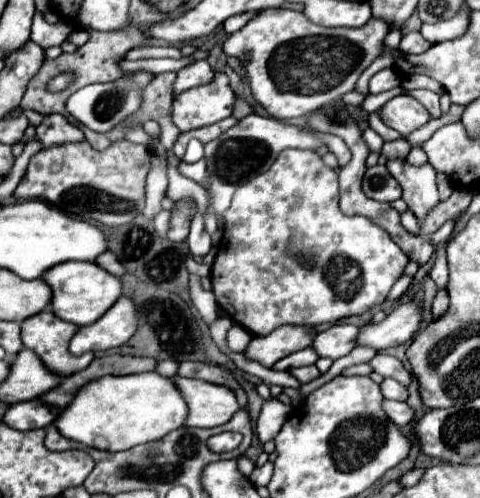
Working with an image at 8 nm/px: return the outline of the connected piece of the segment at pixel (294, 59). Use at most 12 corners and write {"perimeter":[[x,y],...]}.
{"perimeter":[[259,12],[221,48],[289,120],[355,90],[387,24]]}

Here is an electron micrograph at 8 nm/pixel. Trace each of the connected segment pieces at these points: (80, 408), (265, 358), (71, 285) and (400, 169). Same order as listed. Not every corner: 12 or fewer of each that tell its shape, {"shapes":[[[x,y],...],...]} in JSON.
{"shapes":[[[157,372],[103,376],[55,420],[119,452],[181,428],[187,404]],[[279,326],[255,336],[245,356],[271,368],[309,348],[311,326]],[[63,262],[43,280],[53,312],[89,326],[123,294],[93,262]],[[387,160],[419,220],[439,204],[433,166]]]}

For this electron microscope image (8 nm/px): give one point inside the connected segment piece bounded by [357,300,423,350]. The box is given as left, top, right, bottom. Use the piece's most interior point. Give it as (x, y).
(402, 324)

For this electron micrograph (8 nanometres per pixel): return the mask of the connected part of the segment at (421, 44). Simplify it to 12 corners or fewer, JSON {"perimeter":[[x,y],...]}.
{"perimeter":[[420,32],[402,37],[399,49],[404,53],[420,54],[432,44]]}

